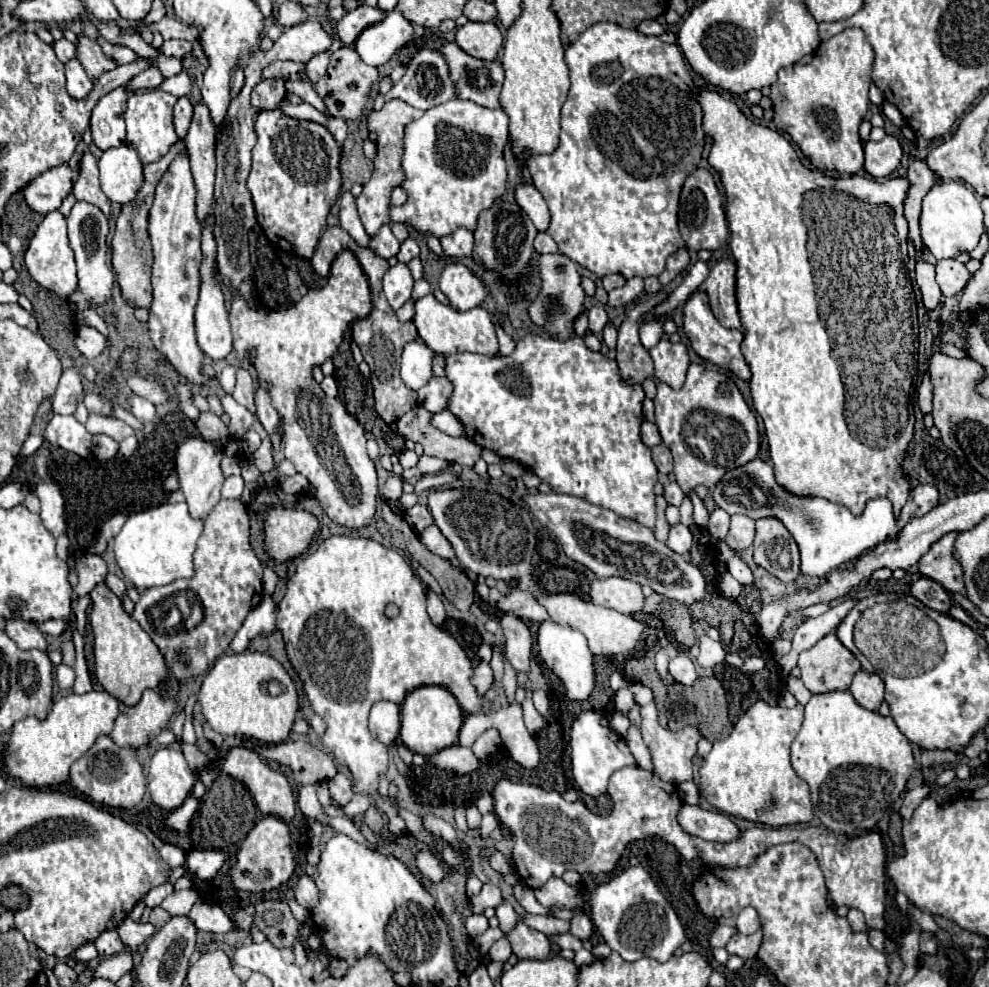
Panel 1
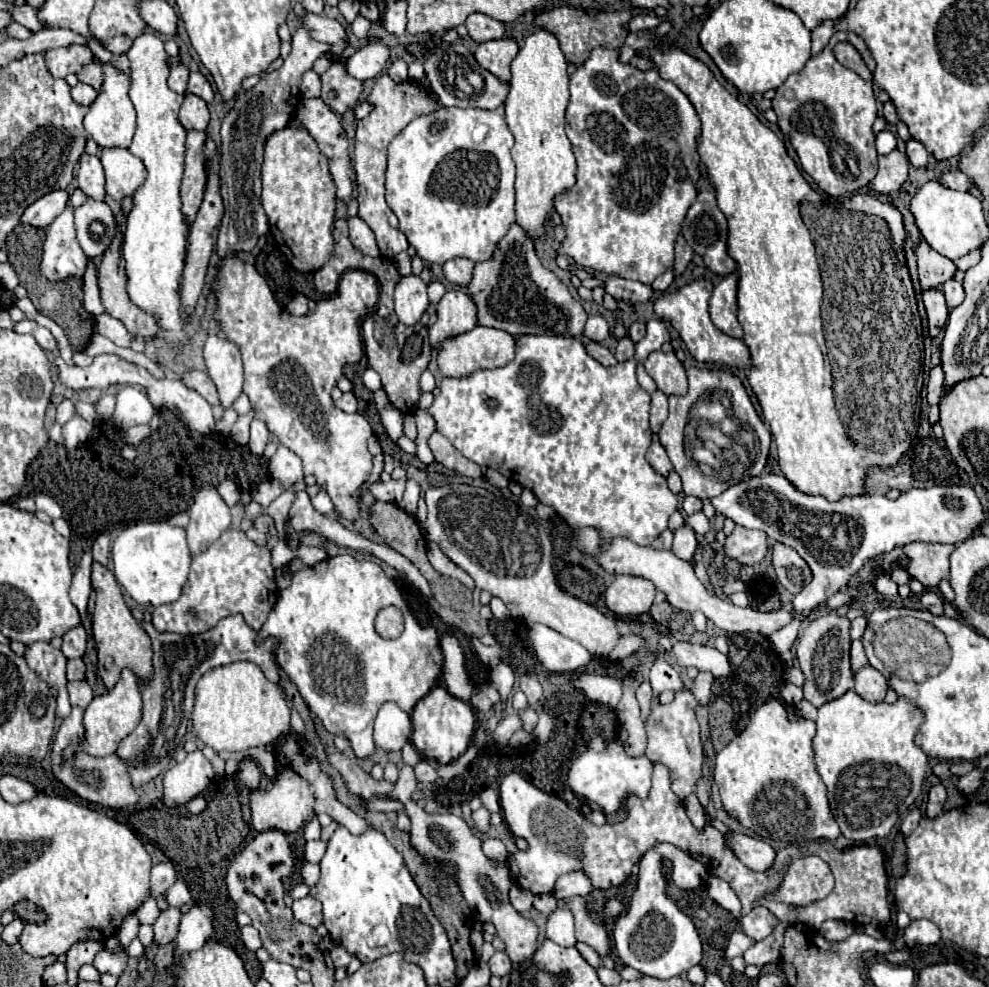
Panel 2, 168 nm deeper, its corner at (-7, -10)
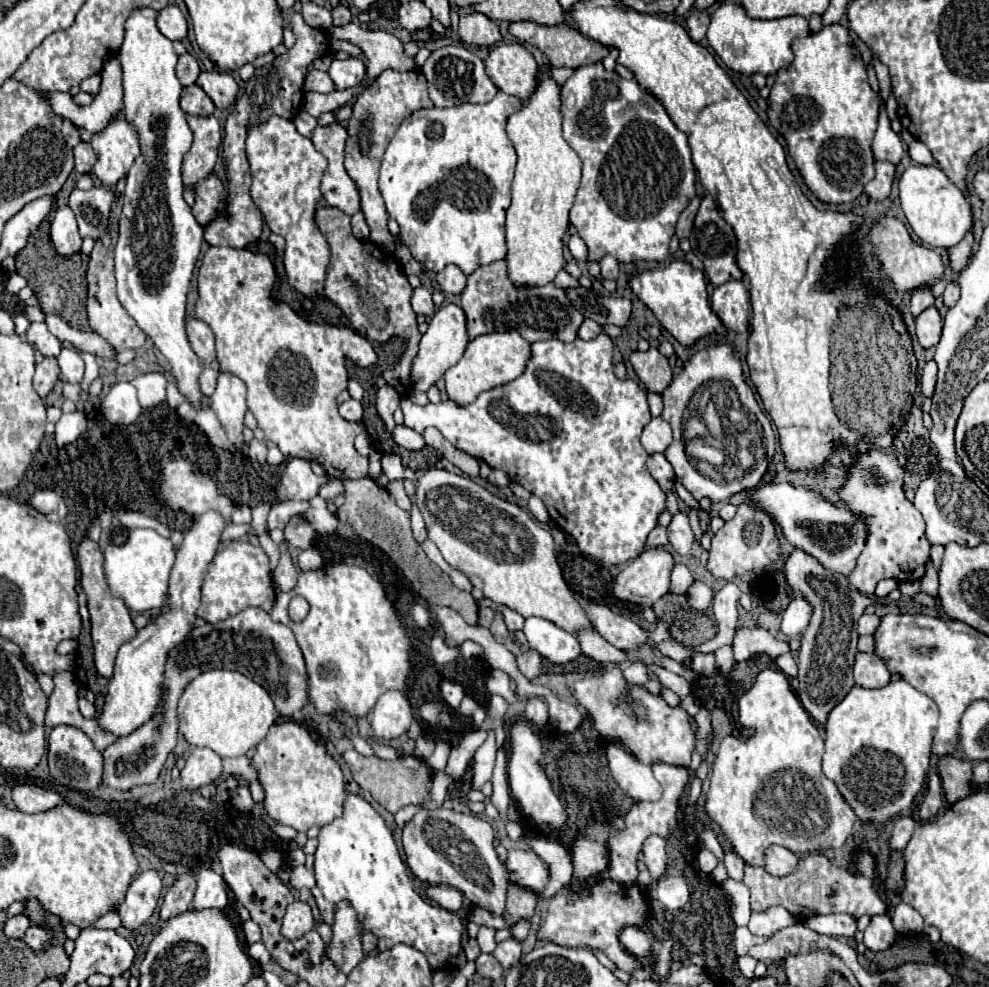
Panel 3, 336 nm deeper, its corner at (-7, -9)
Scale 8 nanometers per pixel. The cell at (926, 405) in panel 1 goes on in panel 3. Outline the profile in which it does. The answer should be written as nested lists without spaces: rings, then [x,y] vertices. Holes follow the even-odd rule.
[[[929,360],[923,368],[923,378],[921,378],[921,392],[923,396],[931,398],[933,390],[935,390],[935,382],[937,382],[937,364],[933,360]]]

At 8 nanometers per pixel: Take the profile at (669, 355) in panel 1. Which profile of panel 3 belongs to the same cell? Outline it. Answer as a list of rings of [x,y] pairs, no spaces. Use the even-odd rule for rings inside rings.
[[[651,346],[647,352],[633,352],[631,364],[649,392],[661,394],[673,378],[673,368],[669,366],[669,360],[655,346]]]

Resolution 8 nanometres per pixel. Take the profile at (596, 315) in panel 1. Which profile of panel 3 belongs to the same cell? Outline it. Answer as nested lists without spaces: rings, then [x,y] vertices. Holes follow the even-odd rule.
[[[585,320],[585,322],[581,324],[581,328],[579,328],[579,338],[581,338],[581,340],[593,340],[593,338],[597,338],[601,332],[603,332],[603,330],[601,330],[601,326],[599,326],[597,322]]]

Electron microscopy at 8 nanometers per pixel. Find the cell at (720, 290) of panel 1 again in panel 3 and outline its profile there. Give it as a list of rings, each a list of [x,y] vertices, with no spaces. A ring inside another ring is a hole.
[[[729,280],[717,286],[711,294],[711,310],[733,332],[747,332],[751,304],[749,292],[741,280]]]

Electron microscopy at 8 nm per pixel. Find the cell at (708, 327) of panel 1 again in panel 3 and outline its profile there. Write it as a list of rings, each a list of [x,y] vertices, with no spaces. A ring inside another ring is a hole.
[[[673,260],[665,268],[647,270],[643,274],[639,274],[639,276],[633,276],[631,282],[629,282],[629,286],[649,306],[649,310],[657,316],[657,320],[673,334],[673,338],[681,346],[689,348],[697,340],[701,340],[705,336],[711,336],[711,334],[727,336],[727,328],[711,312],[705,274],[701,270],[695,270],[689,262]]]

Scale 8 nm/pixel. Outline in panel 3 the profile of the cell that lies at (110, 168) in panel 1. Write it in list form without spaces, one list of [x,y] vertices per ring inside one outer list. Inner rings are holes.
[[[125,116],[117,118],[103,132],[93,134],[91,146],[97,154],[93,172],[107,186],[115,186],[121,178],[125,178],[129,168],[141,154],[137,134],[133,126],[127,124]]]

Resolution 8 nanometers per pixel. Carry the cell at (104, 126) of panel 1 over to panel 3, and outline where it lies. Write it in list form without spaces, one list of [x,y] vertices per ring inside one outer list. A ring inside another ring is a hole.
[[[109,58],[101,70],[101,88],[89,106],[77,106],[67,92],[47,92],[55,114],[71,120],[75,126],[89,130],[91,134],[99,134],[113,122],[113,118],[121,116],[123,98],[121,98],[121,66],[117,66],[117,58]]]

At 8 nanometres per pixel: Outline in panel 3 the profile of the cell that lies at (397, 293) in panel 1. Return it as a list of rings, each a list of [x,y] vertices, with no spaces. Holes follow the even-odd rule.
[[[419,286],[419,288],[413,290],[411,306],[413,306],[415,314],[431,316],[431,314],[435,312],[435,306],[433,306],[433,300],[431,300],[431,292],[429,292],[425,286]]]

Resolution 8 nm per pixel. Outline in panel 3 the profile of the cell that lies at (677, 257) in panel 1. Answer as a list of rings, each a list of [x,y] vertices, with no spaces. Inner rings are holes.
[[[695,196],[695,198],[689,202],[689,206],[681,212],[681,218],[679,218],[677,230],[675,230],[675,236],[677,236],[679,240],[683,240],[683,238],[689,236],[689,232],[691,232],[691,228],[693,228],[693,218],[695,218],[697,208],[699,208],[699,200],[701,200],[701,198]]]

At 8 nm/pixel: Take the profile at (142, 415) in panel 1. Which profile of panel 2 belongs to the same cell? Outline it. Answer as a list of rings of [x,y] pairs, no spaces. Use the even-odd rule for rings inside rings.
[[[127,385],[117,391],[115,399],[117,401],[115,401],[113,419],[115,419],[115,423],[119,423],[125,429],[133,427],[133,425],[149,423],[155,413],[155,407],[151,405],[147,393],[141,387]]]

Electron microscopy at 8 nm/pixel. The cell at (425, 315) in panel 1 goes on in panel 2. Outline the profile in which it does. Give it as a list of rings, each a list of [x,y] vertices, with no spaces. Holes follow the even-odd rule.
[[[477,325],[475,329],[467,331],[465,335],[447,339],[443,343],[443,349],[439,351],[437,363],[439,363],[443,377],[469,377],[475,371],[505,367],[509,361],[513,361],[513,357],[515,357],[515,339],[509,333]]]

